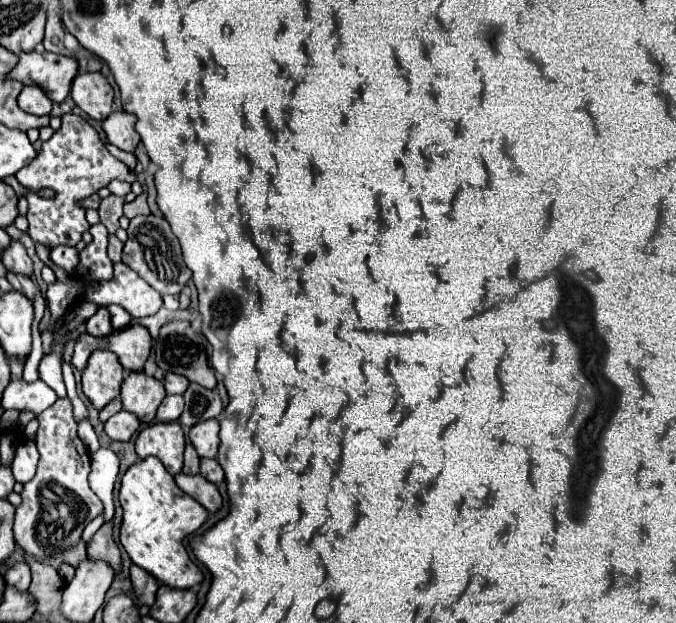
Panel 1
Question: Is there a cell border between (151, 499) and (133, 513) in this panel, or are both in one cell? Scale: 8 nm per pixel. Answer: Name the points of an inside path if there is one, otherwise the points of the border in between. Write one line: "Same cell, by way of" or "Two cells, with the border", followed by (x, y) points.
Same cell, by way of (140, 505)

